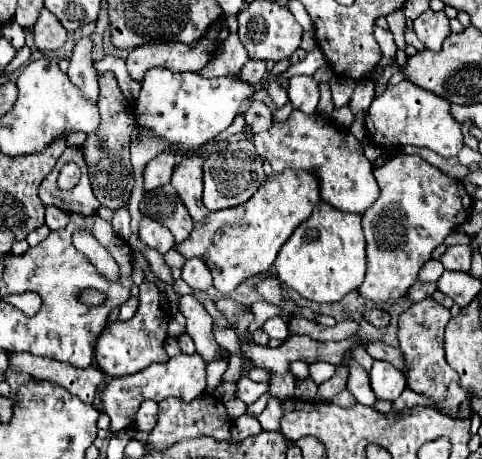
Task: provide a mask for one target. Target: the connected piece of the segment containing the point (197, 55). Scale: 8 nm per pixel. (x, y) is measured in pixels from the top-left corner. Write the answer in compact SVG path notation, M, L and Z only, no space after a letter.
M223 23L217 25L209 29L205 39L201 39L201 43L197 43L195 49L189 49L183 43L147 43L129 51L127 57L129 75L137 81L143 81L145 73L153 67L167 67L169 71L175 73L203 69L217 51L219 43L225 41L225 37L229 35Z

